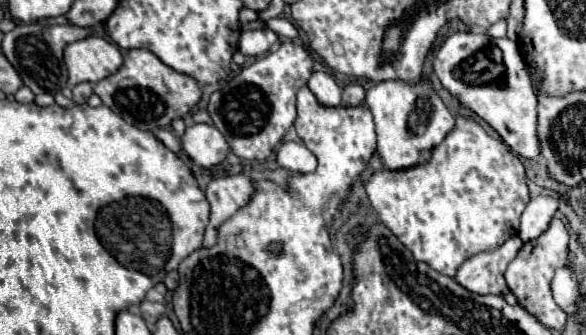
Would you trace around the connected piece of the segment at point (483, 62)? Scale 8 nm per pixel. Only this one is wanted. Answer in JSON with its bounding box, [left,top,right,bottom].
[432,32,540,160]

